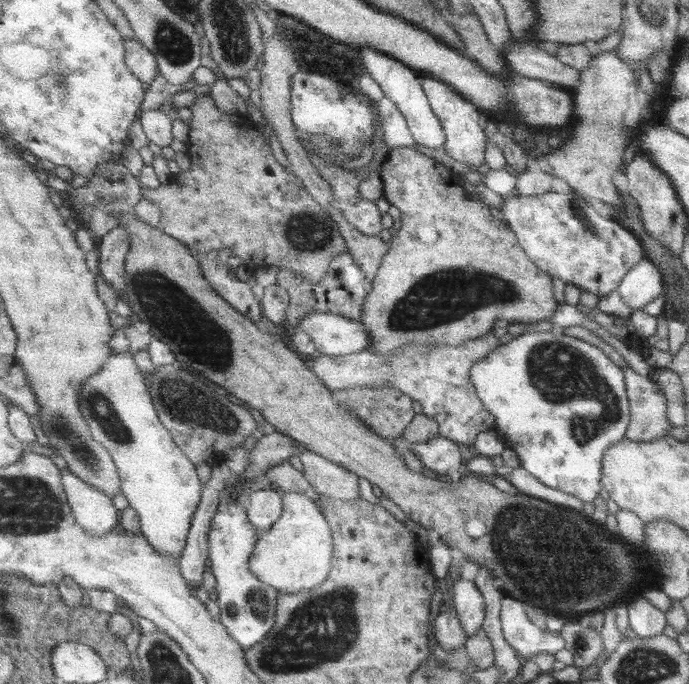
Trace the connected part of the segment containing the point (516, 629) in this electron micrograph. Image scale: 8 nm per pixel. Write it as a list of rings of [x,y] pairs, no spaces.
[[[507,596],[503,602],[503,627],[506,638],[510,646],[515,648],[517,654],[523,659],[528,660],[539,652],[554,654],[565,648],[565,640],[559,633],[546,632],[538,628],[525,613],[525,605],[521,600]]]

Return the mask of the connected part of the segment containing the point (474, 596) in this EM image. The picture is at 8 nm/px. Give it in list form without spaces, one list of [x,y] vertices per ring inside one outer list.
[[[458,579],[454,585],[455,609],[459,612],[467,635],[473,637],[485,625],[487,600],[476,581]]]

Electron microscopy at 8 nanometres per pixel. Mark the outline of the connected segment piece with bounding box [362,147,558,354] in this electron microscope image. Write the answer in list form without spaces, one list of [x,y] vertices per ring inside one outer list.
[[[400,147],[390,150],[390,158],[383,165],[381,176],[385,182],[385,198],[391,205],[401,208],[403,226],[399,233],[390,240],[390,252],[385,256],[383,265],[371,285],[366,304],[364,305],[364,314],[362,321],[366,325],[367,331],[373,336],[374,348],[380,354],[397,354],[406,346],[413,344],[429,344],[434,346],[439,342],[449,344],[450,346],[462,346],[470,340],[480,338],[485,334],[490,334],[496,329],[498,320],[507,320],[510,323],[537,323],[546,320],[554,314],[554,310],[558,308],[556,300],[554,300],[554,286],[550,282],[548,273],[537,266],[522,250],[517,235],[514,234],[513,228],[510,227],[508,220],[499,220],[490,212],[490,205],[483,203],[478,198],[467,196],[467,190],[462,185],[460,179],[452,169],[448,169],[444,164],[438,162],[436,158],[420,152],[414,147]]]

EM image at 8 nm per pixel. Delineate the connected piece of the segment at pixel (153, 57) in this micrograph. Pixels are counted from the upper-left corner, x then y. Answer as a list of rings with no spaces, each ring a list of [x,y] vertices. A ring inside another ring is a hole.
[[[136,38],[126,39],[126,64],[132,74],[150,84],[161,74],[157,54]]]

